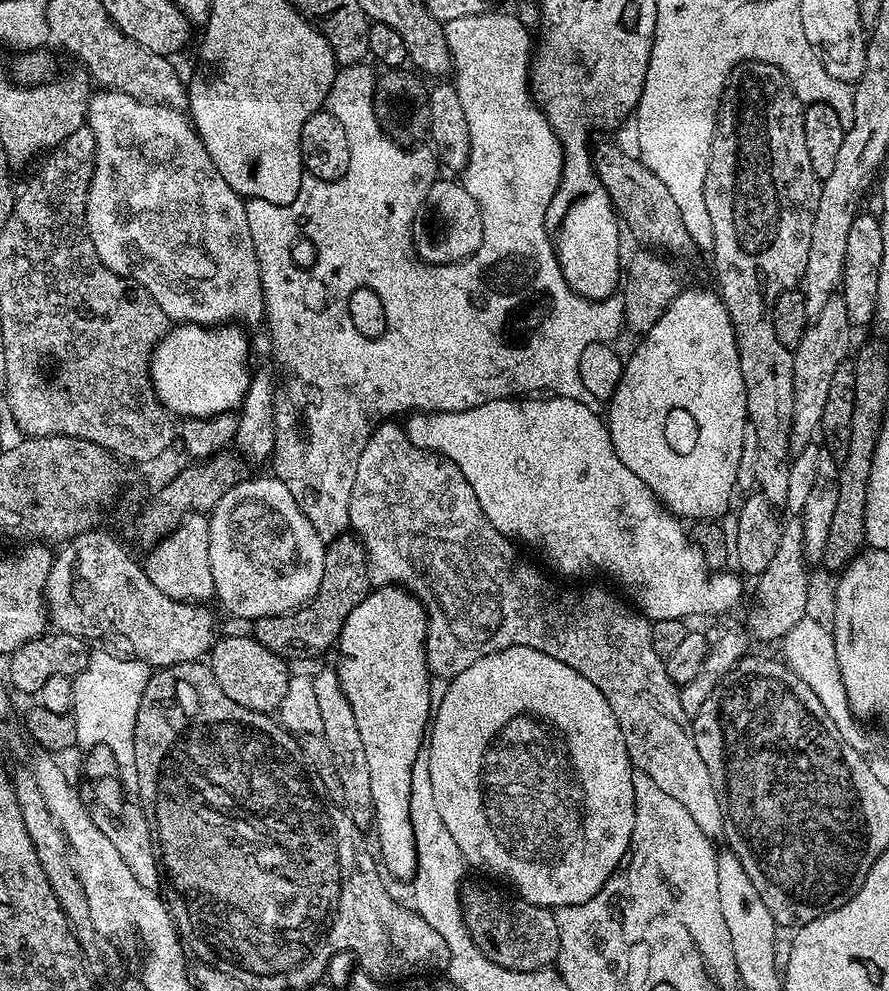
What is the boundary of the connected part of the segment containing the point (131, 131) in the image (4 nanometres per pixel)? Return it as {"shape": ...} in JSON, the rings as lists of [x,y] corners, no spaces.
{"shape":[[[96,90],[88,98],[86,127],[96,139],[96,161],[84,223],[101,262],[147,290],[169,321],[205,326],[263,321],[264,287],[246,222],[246,203],[218,174],[189,119],[179,109],[150,104],[125,92]]]}

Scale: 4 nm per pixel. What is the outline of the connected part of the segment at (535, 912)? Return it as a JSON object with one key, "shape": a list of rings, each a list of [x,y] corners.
{"shape":[[[468,882],[463,885],[460,893],[464,925],[468,928],[470,938],[476,943],[476,948],[482,950],[482,954],[486,954],[490,962],[515,972],[539,972],[555,965],[560,953],[555,911],[534,906],[511,891],[492,884]]]}

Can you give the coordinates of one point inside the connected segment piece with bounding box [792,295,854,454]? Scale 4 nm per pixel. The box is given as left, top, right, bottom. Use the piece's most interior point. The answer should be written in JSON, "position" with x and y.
{"position":[825,345]}

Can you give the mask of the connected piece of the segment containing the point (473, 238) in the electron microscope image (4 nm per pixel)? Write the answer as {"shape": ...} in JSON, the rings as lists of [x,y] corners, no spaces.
{"shape":[[[437,178],[430,186],[430,190],[424,199],[422,215],[415,221],[412,230],[412,242],[416,246],[416,255],[423,260],[425,264],[453,264],[454,261],[473,256],[482,246],[482,210],[474,198],[464,188],[463,183],[456,178],[444,180]]]}

